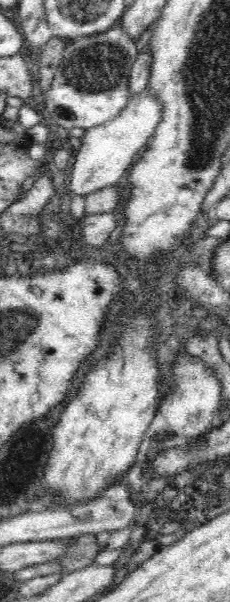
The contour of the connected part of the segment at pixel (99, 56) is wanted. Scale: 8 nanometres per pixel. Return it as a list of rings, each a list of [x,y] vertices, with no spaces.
[[[116,25],[102,34],[78,38],[74,40],[74,43],[67,44],[51,87],[45,93],[44,100],[40,104],[46,122],[50,126],[58,125],[68,130],[73,127],[87,130],[112,121],[130,101],[130,75],[132,65],[138,55],[136,42],[126,36],[126,32],[120,25]]]

